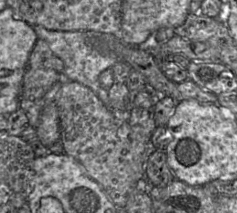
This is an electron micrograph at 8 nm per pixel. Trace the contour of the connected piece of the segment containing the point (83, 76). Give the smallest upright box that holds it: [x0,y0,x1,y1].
[32,25,120,113]

